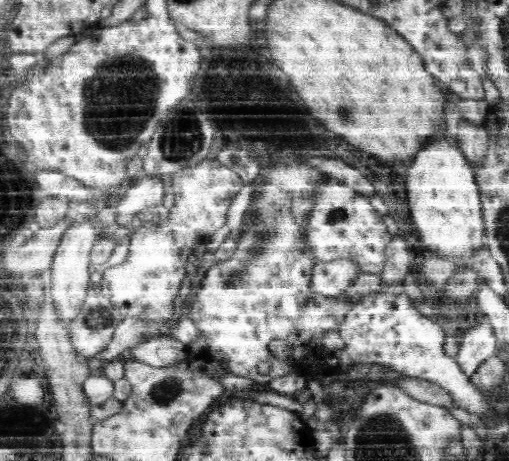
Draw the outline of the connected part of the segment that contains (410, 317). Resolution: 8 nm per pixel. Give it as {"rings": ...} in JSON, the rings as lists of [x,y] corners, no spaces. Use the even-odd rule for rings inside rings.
{"rings":[[[370,292],[356,298],[355,305],[351,313],[346,315],[346,321],[342,323],[342,329],[339,333],[344,339],[346,347],[342,351],[336,351],[337,359],[333,362],[333,365],[342,367],[357,363],[371,363],[393,368],[401,372],[402,376],[406,378],[432,381],[448,389],[452,396],[460,402],[461,408],[478,415],[483,421],[482,426],[490,424],[490,416],[487,413],[488,403],[484,401],[480,391],[471,383],[469,377],[463,373],[457,361],[444,353],[442,348],[446,337],[444,327],[427,312],[416,310],[405,294]]]}

